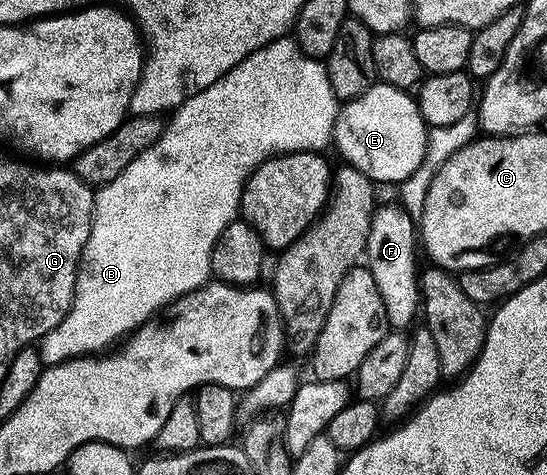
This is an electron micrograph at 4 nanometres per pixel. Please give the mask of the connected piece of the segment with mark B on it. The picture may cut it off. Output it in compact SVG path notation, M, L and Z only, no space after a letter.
M294 39L274 41L267 49L259 49L245 63L233 67L229 75L222 77L213 87L193 95L182 107L176 109L160 141L145 151L115 182L98 190L95 199L95 228L91 231L91 242L83 253L83 264L79 271L79 282L75 288L75 304L71 306L71 314L50 335L43 338L38 351L43 357L44 366L60 365L66 361L76 361L79 357L94 357L103 355L112 347L131 336L136 329L148 324L156 315L175 304L180 297L195 293L212 280L211 264L213 251L217 247L217 239L225 235L225 227L232 225L240 216L243 207L243 192L247 181L257 169L273 157L282 157L285 153L323 153L332 148L335 139L335 124L339 118L341 102L335 97L333 87L330 86L327 66L322 61L315 61L306 57L299 50Z

